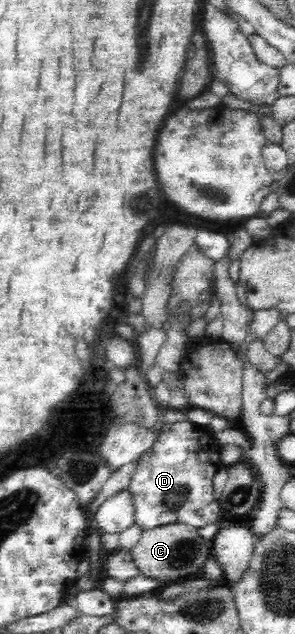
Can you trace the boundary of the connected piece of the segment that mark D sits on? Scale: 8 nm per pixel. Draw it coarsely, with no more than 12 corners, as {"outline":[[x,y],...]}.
{"outline":[[163,425],[127,487],[146,533],[217,524],[215,437]]}

